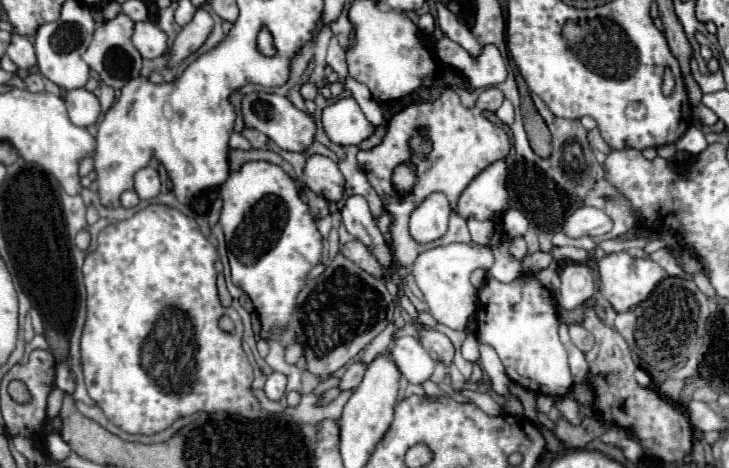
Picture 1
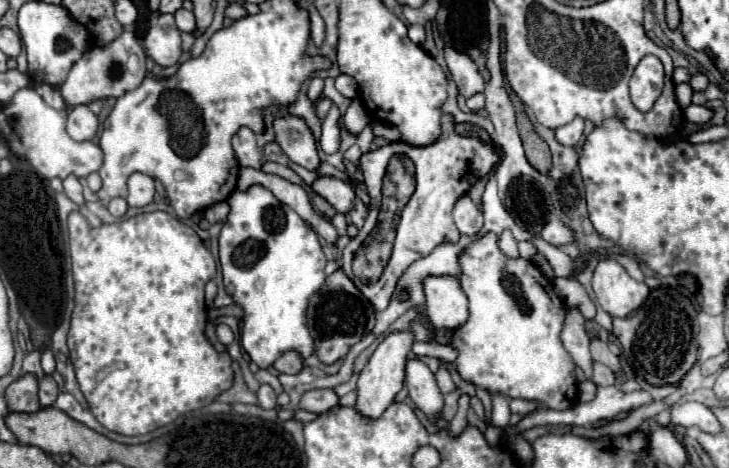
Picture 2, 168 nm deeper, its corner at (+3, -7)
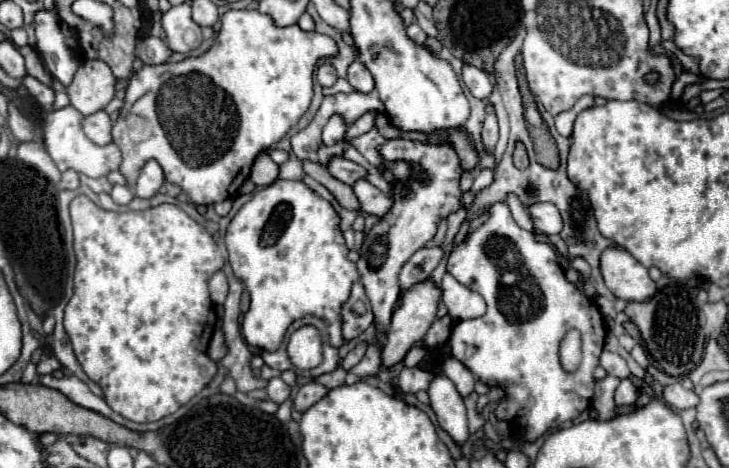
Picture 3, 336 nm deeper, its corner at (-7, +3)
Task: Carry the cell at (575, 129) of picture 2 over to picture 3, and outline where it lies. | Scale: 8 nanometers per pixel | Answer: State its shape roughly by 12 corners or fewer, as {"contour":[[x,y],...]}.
{"contour":[[583,96],[571,110],[555,116],[561,136],[573,134],[575,118],[593,106],[591,96]]}

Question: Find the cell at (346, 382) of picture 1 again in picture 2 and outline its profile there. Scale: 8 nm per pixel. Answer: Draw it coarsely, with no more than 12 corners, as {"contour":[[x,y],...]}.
{"contour":[[331,388],[309,390],[299,408],[325,414],[339,398]]}

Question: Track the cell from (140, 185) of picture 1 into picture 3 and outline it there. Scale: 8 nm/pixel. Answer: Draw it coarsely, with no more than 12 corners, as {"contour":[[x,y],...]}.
{"contour":[[155,160],[137,178],[135,194],[151,198],[163,186],[165,174]]}

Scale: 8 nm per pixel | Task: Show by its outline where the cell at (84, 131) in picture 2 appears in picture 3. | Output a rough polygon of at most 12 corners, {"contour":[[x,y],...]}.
{"contour":[[105,110],[83,118],[83,132],[95,144],[111,142]]}

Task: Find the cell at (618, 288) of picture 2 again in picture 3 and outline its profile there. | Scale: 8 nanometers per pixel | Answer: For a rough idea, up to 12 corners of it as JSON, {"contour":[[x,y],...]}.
{"contour":[[613,246],[603,250],[607,288],[627,302],[657,290],[647,268]]}

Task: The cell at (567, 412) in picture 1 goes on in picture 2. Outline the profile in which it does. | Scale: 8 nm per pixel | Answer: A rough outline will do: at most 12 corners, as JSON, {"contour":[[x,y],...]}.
{"contour":[[511,400],[513,414],[533,412],[539,404],[527,400]]}

